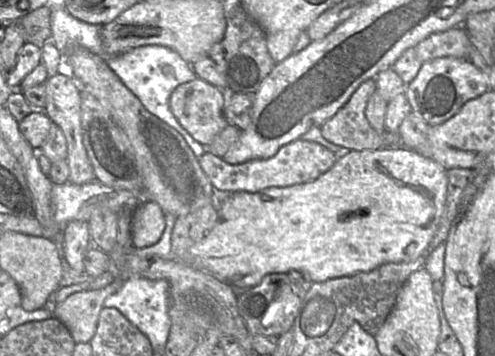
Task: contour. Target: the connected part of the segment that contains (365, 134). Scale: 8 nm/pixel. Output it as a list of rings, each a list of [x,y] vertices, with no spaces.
[[[375,79],[363,82],[353,93],[349,101],[320,127],[323,137],[332,144],[352,151],[376,150],[402,146],[399,133],[391,133],[387,130],[381,133],[377,132],[370,126],[367,120],[366,107],[370,97],[376,90],[377,85]]]

